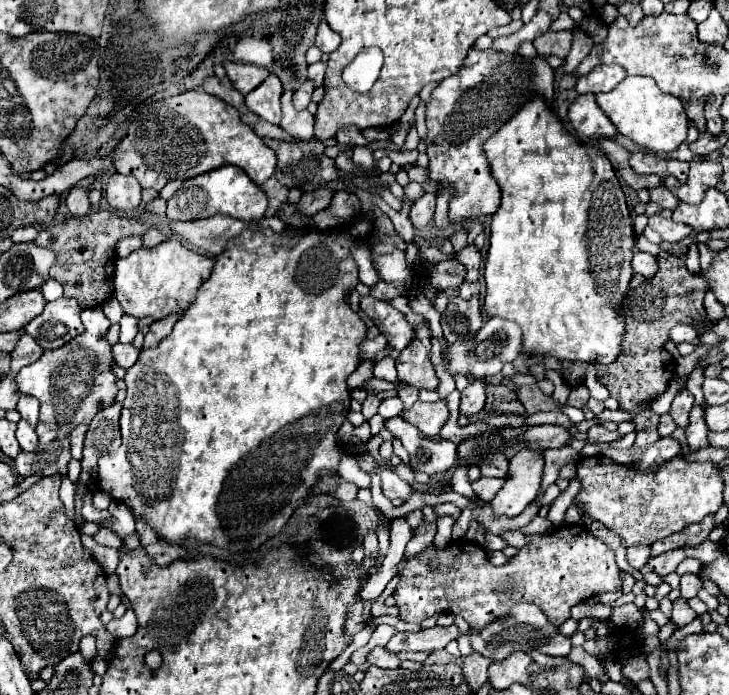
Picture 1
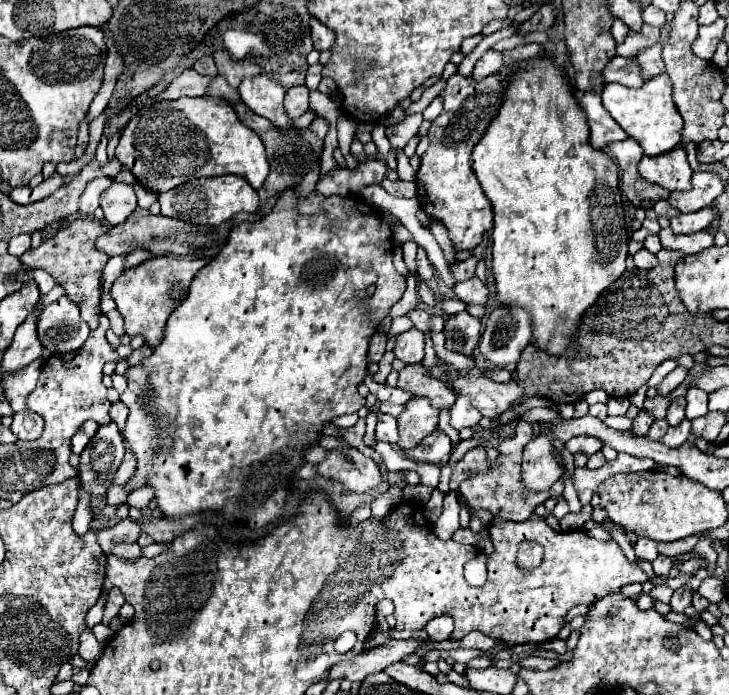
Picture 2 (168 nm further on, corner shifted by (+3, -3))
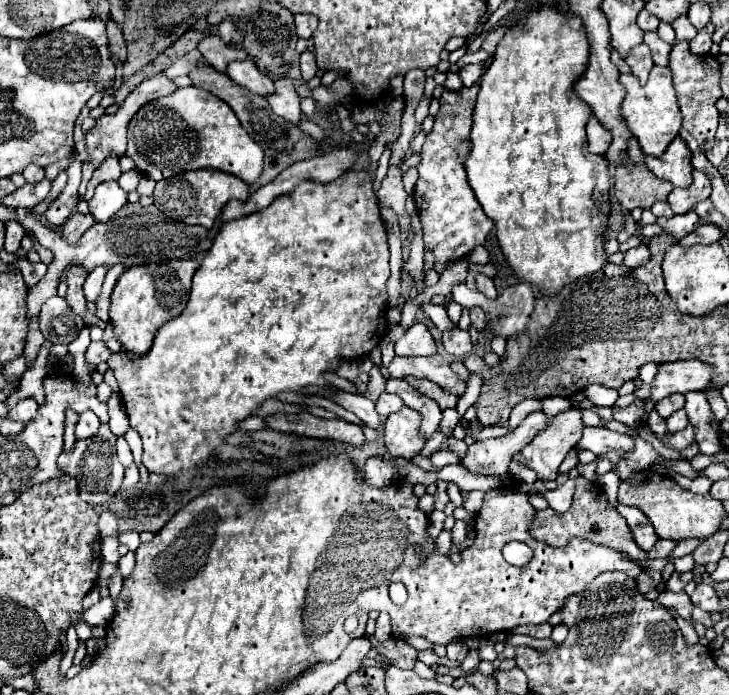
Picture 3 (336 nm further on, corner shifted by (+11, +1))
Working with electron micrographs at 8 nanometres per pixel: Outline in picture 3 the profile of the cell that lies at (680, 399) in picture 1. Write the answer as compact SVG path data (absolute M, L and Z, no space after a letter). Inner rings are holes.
M670 394L670 396L666 396L664 400L656 402L656 412L658 412L662 418L668 418L668 416L674 414L676 410L684 408L684 402L686 402L684 394Z

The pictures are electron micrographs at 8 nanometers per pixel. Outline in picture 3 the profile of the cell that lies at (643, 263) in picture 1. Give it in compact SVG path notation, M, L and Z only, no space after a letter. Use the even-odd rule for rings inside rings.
M640 244L636 248L630 248L626 254L624 254L624 266L626 268L638 268L638 266L644 266L646 262L650 260L650 252L648 252L648 246L646 244Z

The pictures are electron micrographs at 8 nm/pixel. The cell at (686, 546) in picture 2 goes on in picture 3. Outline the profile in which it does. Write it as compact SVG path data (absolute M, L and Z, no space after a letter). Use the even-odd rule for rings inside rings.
M658 540L656 546L652 550L648 550L648 556L650 558L668 558L670 552L674 550L674 546L676 546L676 542L672 542L672 540Z

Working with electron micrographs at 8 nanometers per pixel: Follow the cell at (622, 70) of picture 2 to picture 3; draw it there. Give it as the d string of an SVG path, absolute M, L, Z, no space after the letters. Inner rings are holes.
M646 44L636 46L636 48L632 50L632 54L626 58L626 62L628 62L628 66L632 68L632 74L638 76L640 82L646 82L646 80L648 80L648 74L650 74L650 70L652 70L654 62L652 62L652 56L650 56L650 48L648 48Z

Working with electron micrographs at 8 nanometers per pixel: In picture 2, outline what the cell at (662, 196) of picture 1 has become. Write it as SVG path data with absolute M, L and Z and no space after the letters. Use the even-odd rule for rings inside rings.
M658 200L658 202L654 204L654 212L656 212L658 216L664 216L664 218L674 218L674 216L678 214L678 210L676 210L668 200Z

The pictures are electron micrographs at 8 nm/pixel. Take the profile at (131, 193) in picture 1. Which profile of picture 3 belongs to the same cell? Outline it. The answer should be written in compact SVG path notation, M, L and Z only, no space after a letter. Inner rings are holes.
M102 182L96 186L96 192L88 206L96 222L108 222L126 202L126 192L118 186L118 182Z

